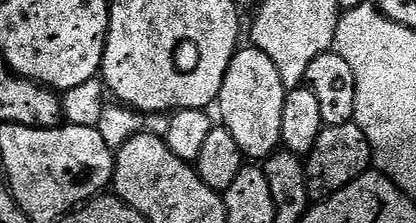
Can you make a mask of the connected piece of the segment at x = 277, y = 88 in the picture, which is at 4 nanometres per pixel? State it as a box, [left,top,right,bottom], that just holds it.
[218,47,286,163]

